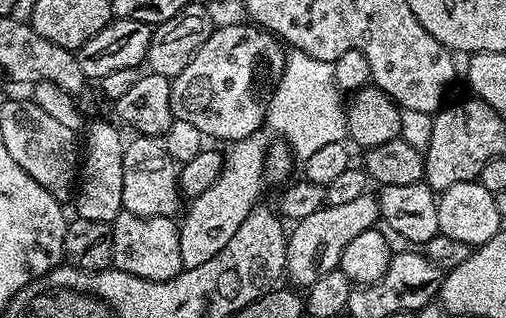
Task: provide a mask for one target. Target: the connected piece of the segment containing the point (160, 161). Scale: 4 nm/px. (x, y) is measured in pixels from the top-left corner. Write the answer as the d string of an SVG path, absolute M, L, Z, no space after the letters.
M135 135L123 146L123 170L125 176L121 182L121 199L126 212L137 215L138 217L170 217L174 218L180 212L179 201L181 194L179 192L179 171L177 163L162 144L156 138Z

